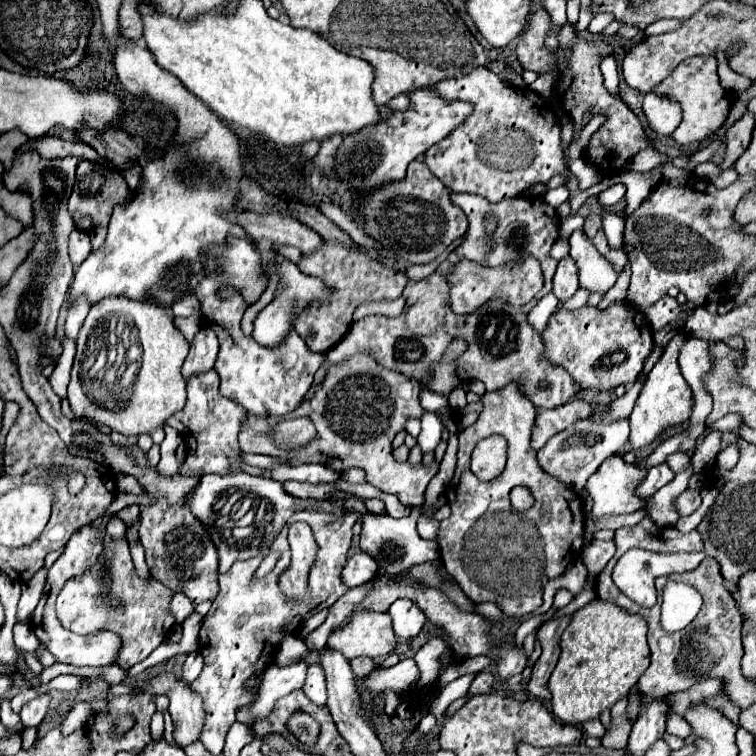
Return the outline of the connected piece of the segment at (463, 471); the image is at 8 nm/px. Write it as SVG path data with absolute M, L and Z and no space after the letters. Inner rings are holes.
M515 383L507 385L501 391L483 395L483 411L477 423L473 423L471 427L459 433L457 469L451 479L451 485L455 489L455 495L453 495L455 501L449 503L451 517L439 523L439 531L435 537L441 551L441 559L447 571L455 575L461 589L473 601L497 601L497 605L509 617L521 617L535 611L543 603L543 587L547 585L547 581L561 577L563 571L581 557L581 549L583 549L583 521L585 521L583 501L571 489L561 485L555 477L549 477L539 467L535 451L529 447L535 413L537 413L535 405L523 393L519 393L519 387ZM489 435L503 435L509 441L507 467L497 479L483 483L471 473L469 459L479 437L489 437ZM513 487L527 487L535 501L533 507L525 511L513 509L509 503L509 493Z

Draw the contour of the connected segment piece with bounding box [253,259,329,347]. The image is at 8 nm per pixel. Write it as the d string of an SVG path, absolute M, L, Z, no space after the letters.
M281 261L281 263L275 263L275 273L279 277L279 291L277 291L277 297L271 301L271 305L267 305L255 319L255 327L253 327L253 339L265 347L275 347L279 345L285 335L289 333L289 329L293 329L293 317L299 315L307 305L309 301L315 301L315 299L327 299L329 297L329 289L323 285L323 281L317 281L315 277L309 277L309 275L303 275L295 263L291 261Z

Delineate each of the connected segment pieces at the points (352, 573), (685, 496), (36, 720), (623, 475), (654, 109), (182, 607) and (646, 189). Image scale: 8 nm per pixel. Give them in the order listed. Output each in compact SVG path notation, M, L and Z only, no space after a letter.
M355 553L351 559L347 559L347 565L343 567L343 583L349 585L349 589L369 583L377 575L377 563L369 553Z
M685 489L677 499L675 499L675 509L681 517L685 515L691 515L697 507L699 507L699 491L693 491L693 489Z
M49 693L37 695L33 701L25 703L25 707L21 711L21 723L23 723L23 727L25 729L37 727L43 721L43 717L47 715L47 711L49 711L49 703L51 703L51 695Z
M625 451L603 461L603 465L599 465L585 485L585 491L593 499L593 517L633 513L643 507L643 499L637 495L637 487L647 471L629 467L621 457L623 453Z
M653 93L645 95L643 113L647 117L651 131L655 131L657 135L671 135L673 129L677 129L677 125L681 121L679 103L667 99L667 97L653 95Z
M177 593L171 601L171 615L175 617L175 621L185 621L191 613L193 613L193 603L189 601L189 597Z
M658 167L646 173L624 171L614 176L604 178L598 184L580 192L576 196L570 197L569 206L571 214L577 213L588 197L598 195L616 183L624 183L627 187L625 194L627 203L625 217L627 217L627 215L630 215L635 209L640 207L641 203L643 203L651 194L651 191L655 189L655 185L660 183L662 179L663 175Z

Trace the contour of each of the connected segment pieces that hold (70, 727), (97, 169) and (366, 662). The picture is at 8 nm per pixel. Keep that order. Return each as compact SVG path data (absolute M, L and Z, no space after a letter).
M79 703L63 721L61 721L61 735L69 735L77 729L83 729L85 727L85 717L87 717L87 705L85 703Z
M87 159L79 161L77 183L73 185L73 193L69 197L69 211L73 215L77 229L93 231L95 227L107 227L109 217L111 217L111 209L119 203L127 203L129 199L131 199L131 195L125 185L125 177L119 171L109 169L103 163L93 163Z
M355 657L355 659L351 659L351 669L353 669L353 673L357 677L363 679L363 677L367 677L375 669L375 663L369 657Z

